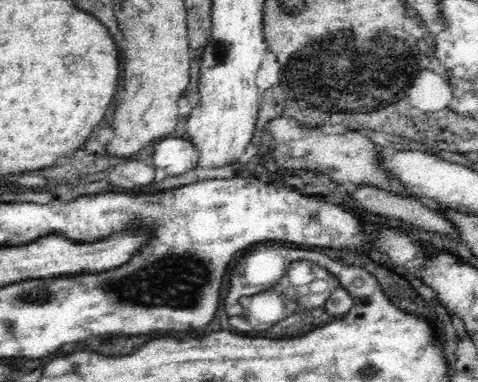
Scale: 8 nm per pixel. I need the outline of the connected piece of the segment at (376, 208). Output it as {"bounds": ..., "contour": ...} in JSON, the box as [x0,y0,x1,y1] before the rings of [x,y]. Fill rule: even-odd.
{"bounds":[351,186,457,239],"contour":[[[373,186],[353,187],[351,192],[354,199],[370,213],[397,217],[412,227],[457,239],[451,223],[419,200],[391,194]]]}

